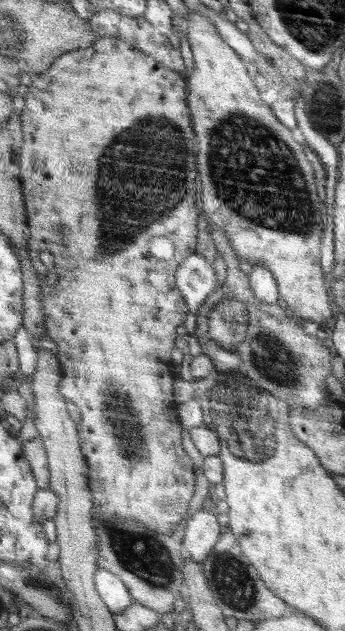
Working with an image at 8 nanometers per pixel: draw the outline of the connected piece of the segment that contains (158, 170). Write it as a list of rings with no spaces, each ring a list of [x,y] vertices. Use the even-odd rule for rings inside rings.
[[[110,36],[99,39],[92,48],[69,52],[66,55],[61,56],[45,73],[39,73],[33,77],[33,84],[30,87],[30,92],[25,96],[25,98],[27,100],[27,107],[22,112],[25,144],[23,147],[20,169],[23,175],[24,194],[27,201],[29,225],[32,230],[32,238],[30,240],[32,248],[31,257],[32,260],[34,260],[35,267],[39,269],[40,276],[43,277],[43,296],[45,296],[43,298],[43,303],[47,312],[47,332],[49,332],[49,336],[57,343],[57,355],[59,356],[64,368],[64,378],[62,384],[60,385],[60,392],[63,392],[63,395],[66,396],[69,401],[75,403],[82,412],[82,421],[79,424],[79,431],[81,432],[81,440],[83,441],[83,451],[87,453],[87,459],[91,465],[90,477],[91,487],[95,493],[95,506],[98,507],[98,511],[101,509],[104,515],[139,520],[140,522],[147,524],[149,527],[151,526],[160,534],[172,536],[175,534],[176,530],[178,530],[178,526],[180,526],[180,522],[184,520],[184,516],[187,516],[186,512],[190,510],[190,504],[192,504],[194,494],[196,494],[196,466],[194,466],[192,456],[184,450],[184,442],[182,442],[182,434],[184,434],[184,429],[187,427],[181,420],[181,405],[177,400],[174,400],[174,384],[176,384],[177,379],[174,378],[174,368],[178,368],[178,365],[174,364],[174,354],[177,349],[176,342],[178,342],[178,328],[186,322],[188,314],[190,314],[191,311],[194,311],[188,304],[181,288],[178,286],[177,268],[180,268],[180,265],[191,254],[196,253],[198,250],[198,220],[200,220],[200,212],[198,212],[198,210],[196,210],[196,220],[194,220],[194,216],[190,218],[190,214],[188,214],[188,212],[190,212],[190,208],[194,206],[194,196],[198,196],[198,178],[200,178],[198,176],[198,150],[200,150],[200,142],[198,142],[199,136],[197,135],[196,130],[194,130],[195,124],[192,124],[193,115],[192,112],[190,112],[190,106],[188,106],[188,80],[186,80],[182,74],[178,74],[176,69],[170,70],[168,65],[156,60],[156,57],[150,56],[147,52],[136,48],[130,42],[126,42],[121,38]],[[184,202],[188,202],[188,204],[186,204],[188,208],[186,208],[186,210],[180,210],[180,206],[182,206]],[[178,212],[186,212],[186,216],[188,216],[184,222],[180,222],[180,226],[172,226],[172,228],[158,228],[158,226],[156,226],[156,228],[154,228],[154,224],[158,224],[158,222],[162,224],[162,222],[170,220],[172,216],[178,216]],[[44,252],[50,252],[50,254],[55,256],[54,268],[52,268],[52,266],[46,266],[44,265],[44,262],[42,262],[42,254],[44,254]]]

